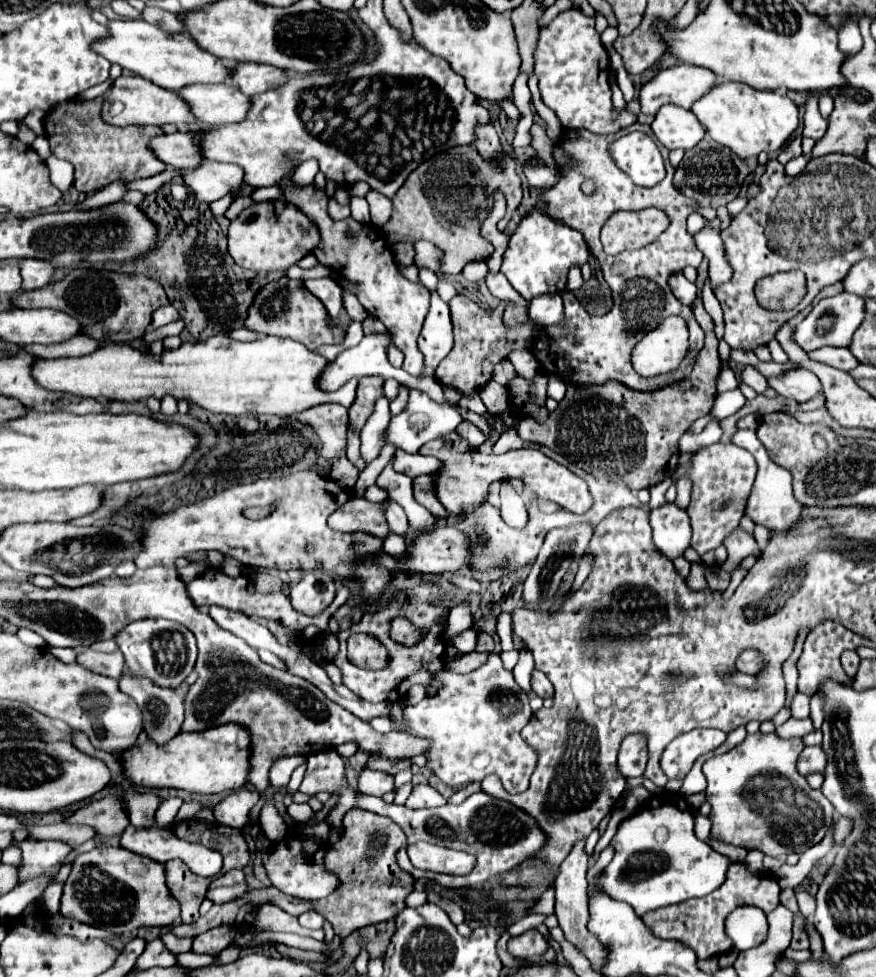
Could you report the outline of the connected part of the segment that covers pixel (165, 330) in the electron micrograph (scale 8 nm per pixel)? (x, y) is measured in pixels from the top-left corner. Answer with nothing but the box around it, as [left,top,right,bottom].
[158,319,184,337]

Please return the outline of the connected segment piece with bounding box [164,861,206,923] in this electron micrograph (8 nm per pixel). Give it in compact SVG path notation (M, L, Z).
M168 861L166 865L166 885L170 893L178 899L182 913L182 923L194 923L198 919L198 907L204 897L196 897L196 887L200 881L200 887L206 887L206 879L192 873L184 861Z

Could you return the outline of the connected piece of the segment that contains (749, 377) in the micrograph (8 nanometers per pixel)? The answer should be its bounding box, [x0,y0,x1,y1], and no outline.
[741,365,768,394]

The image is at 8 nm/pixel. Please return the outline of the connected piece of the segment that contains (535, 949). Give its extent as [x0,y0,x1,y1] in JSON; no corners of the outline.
[508,929,550,959]

